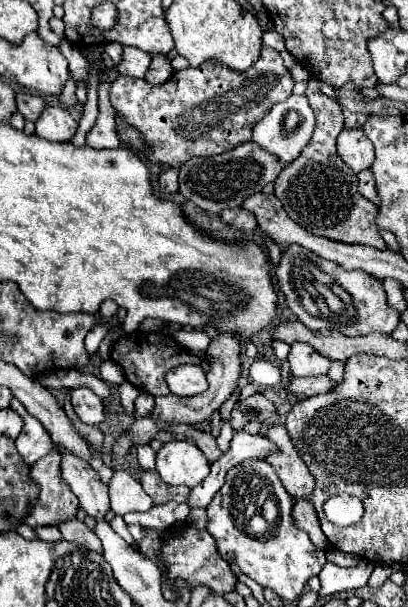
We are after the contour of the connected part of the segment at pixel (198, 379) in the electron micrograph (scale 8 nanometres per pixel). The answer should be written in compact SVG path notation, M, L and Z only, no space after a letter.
M179 365L165 377L171 393L179 397L193 397L207 389L207 377L201 365Z

